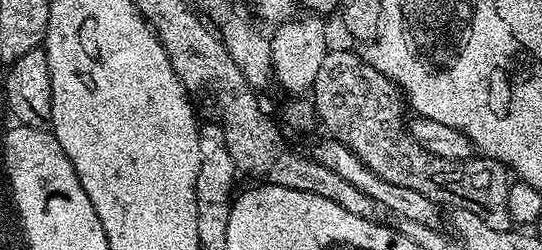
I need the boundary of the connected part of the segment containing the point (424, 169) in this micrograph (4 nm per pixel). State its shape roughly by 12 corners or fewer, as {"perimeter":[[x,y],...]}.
{"perimeter":[[334,47],[320,127],[379,178],[514,227],[499,160],[451,162],[409,137],[403,93]]}

